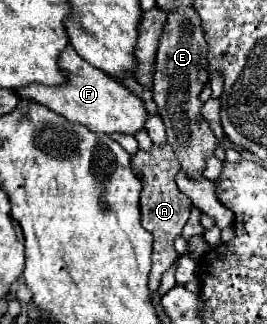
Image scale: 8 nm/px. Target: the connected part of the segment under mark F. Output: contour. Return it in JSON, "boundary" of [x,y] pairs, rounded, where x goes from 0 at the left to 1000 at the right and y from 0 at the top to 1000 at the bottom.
{"boundary":[[[262,139],[217,176],[217,201],[247,225],[240,262],[90,262],[90,275],[60,275],[67,299],[135,312],[195,336],[202,349],[225,349],[255,373],[322,386],[360,410],[502,417],[509,404],[539,398],[554,343],[539,318],[502,287],[487,287],[457,256],[404,238],[390,219],[330,201],[330,188],[315,188]]]}

